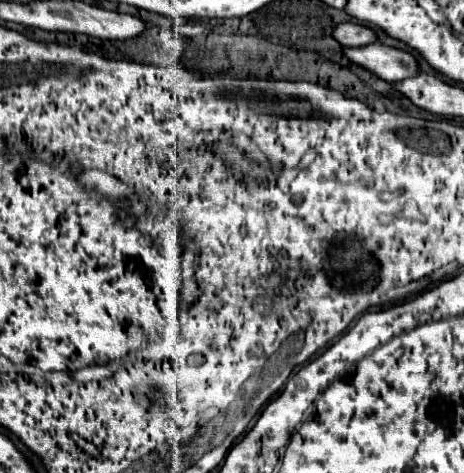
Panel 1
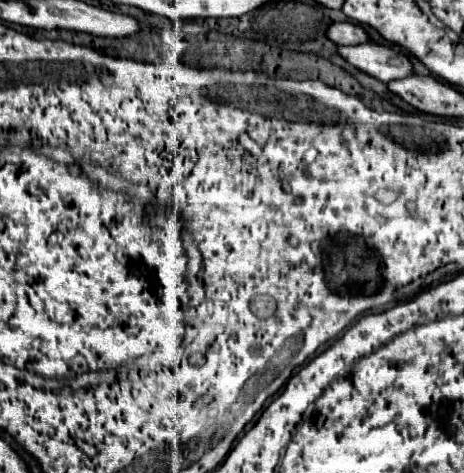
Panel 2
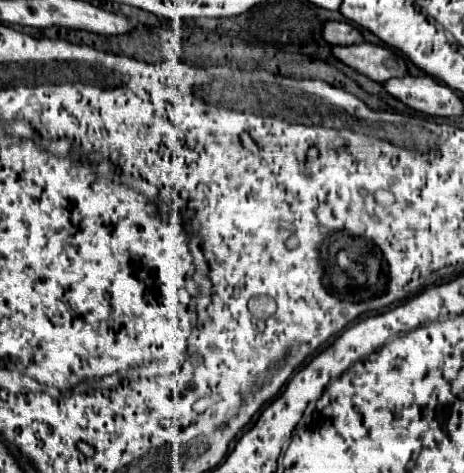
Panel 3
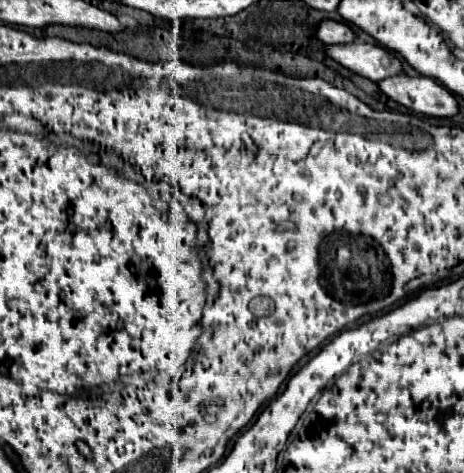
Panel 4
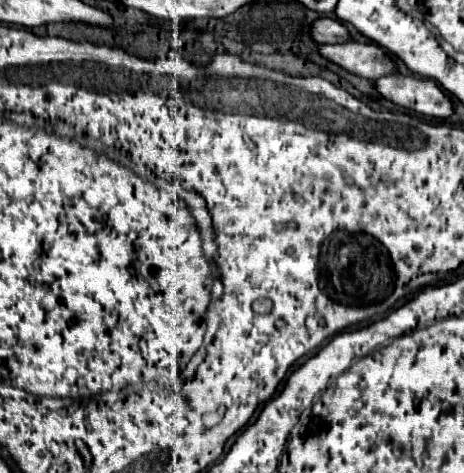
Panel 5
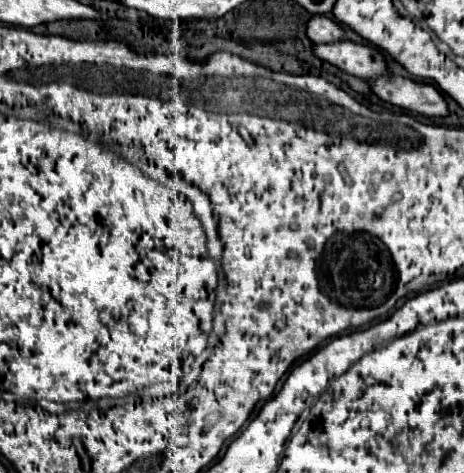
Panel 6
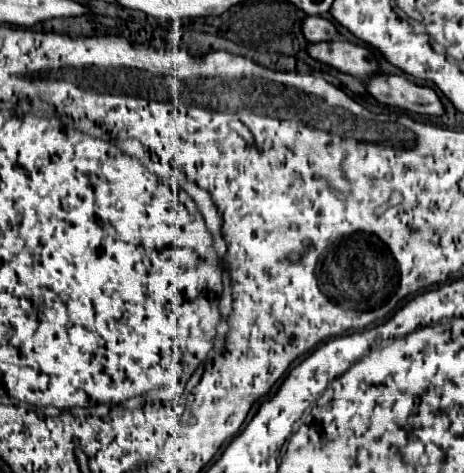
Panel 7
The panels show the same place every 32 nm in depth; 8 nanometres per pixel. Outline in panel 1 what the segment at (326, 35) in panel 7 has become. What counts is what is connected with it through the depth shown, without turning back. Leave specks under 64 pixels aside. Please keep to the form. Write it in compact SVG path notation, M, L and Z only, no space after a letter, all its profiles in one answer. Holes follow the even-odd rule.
M344 22L334 26L332 30L332 38L338 40L342 46L364 46L376 40L374 32L362 24L352 24L352 22Z

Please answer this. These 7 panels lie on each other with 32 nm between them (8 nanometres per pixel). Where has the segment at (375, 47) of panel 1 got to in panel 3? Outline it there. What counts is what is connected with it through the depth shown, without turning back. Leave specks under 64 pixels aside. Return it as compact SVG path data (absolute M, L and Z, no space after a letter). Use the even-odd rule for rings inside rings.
M368 42L352 46L332 46L332 56L376 82L408 74L404 58L388 46Z

